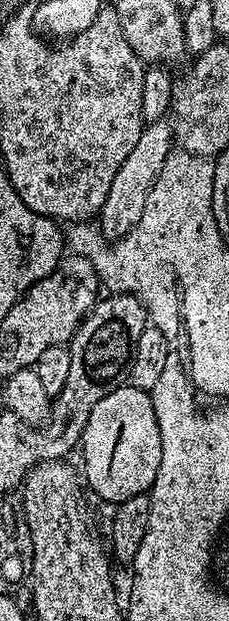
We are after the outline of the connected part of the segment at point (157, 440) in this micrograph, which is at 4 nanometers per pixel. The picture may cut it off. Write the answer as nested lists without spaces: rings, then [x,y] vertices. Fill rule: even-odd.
[[[118,385],[107,391],[103,399],[96,401],[92,417],[88,417],[81,451],[86,462],[85,486],[87,483],[110,505],[128,501],[128,497],[147,494],[156,481],[162,452],[160,425],[151,392],[129,385]]]

